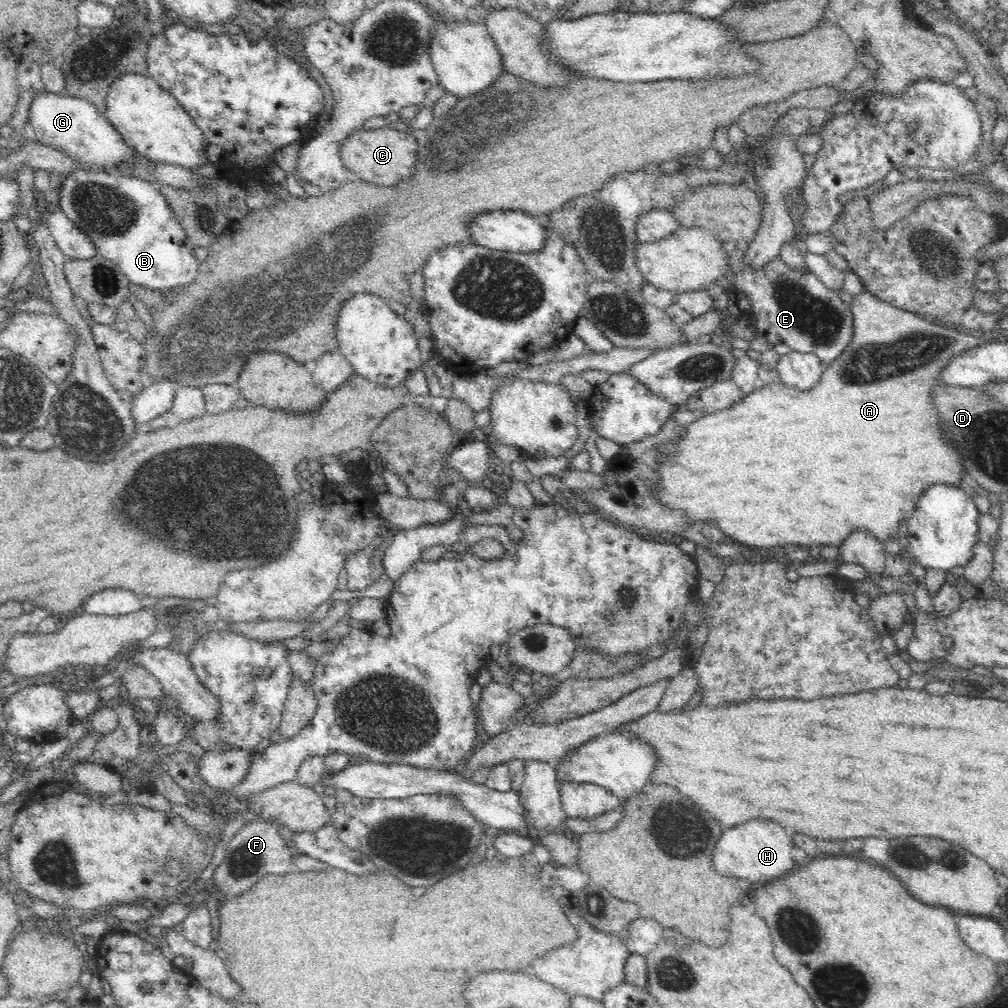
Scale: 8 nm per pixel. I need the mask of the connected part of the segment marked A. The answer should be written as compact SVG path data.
M864 291L853 295L851 303L852 315L854 315L854 336L848 348L825 368L825 371L810 390L801 391L796 388L788 388L782 382L763 385L742 397L736 404L728 408L717 410L705 416L697 418L685 427L685 433L680 435L675 446L662 445L663 453L657 451L655 456L655 470L659 471L659 493L657 499L664 506L671 506L677 510L683 510L690 524L699 527L704 522L715 522L715 525L727 538L735 543L742 544L745 548L759 550L760 548L784 548L790 544L803 544L808 547L812 544L840 546L848 535L856 529L864 529L874 535L881 543L886 542L891 536L897 537L900 520L907 520L914 512L916 501L921 492L924 492L932 484L947 484L959 486L960 478L964 476L963 466L960 462L960 452L952 444L948 444L942 438L943 430L939 423L938 411L931 401L931 390L936 385L944 385L940 379L944 367L948 361L963 350L974 348L980 343L987 343L990 338L974 338L968 334L960 334L956 330L948 330L946 326L932 323L924 317L919 317L913 312L896 308L886 304L871 292Z

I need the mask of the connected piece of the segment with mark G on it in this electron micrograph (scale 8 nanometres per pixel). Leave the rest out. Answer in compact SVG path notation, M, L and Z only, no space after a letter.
M49 91L38 92L33 97L28 114L28 122L34 128L36 141L65 152L74 160L86 166L113 171L128 160L140 158L134 147L126 144L124 137L106 119L104 112L98 112L96 106L90 102L64 97Z

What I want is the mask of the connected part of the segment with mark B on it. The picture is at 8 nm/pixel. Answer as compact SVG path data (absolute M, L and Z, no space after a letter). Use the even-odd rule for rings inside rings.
M77 169L65 178L58 188L54 204L68 215L68 218L84 232L96 247L96 254L112 260L136 286L152 290L176 289L196 280L199 260L194 246L189 242L166 197L158 186L140 178L116 177L103 171Z

